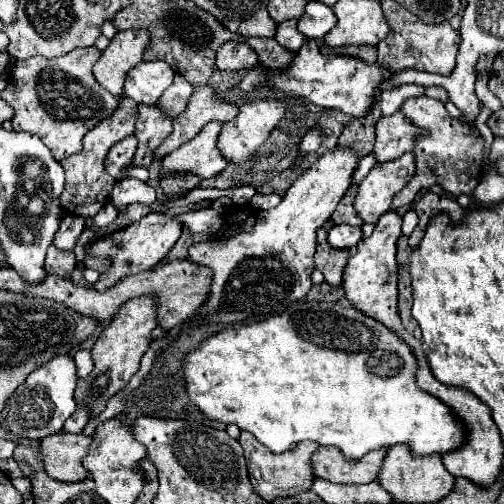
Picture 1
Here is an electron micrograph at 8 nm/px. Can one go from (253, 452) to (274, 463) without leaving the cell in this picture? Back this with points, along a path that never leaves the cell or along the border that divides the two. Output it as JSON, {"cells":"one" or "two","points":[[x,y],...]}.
{"cells":"one","points":[[263,462]]}

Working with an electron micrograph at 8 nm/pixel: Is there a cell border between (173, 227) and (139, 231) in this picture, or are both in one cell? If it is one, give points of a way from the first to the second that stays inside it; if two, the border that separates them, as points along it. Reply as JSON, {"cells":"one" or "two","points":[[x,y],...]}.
{"cells":"one","points":[[172,228]]}

